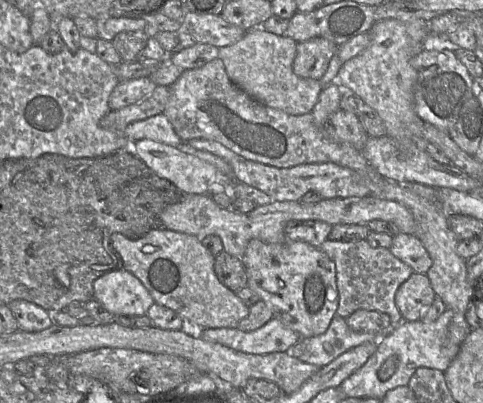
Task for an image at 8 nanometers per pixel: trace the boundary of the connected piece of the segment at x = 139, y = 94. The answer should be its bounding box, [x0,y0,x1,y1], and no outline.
[109,77,157,111]

